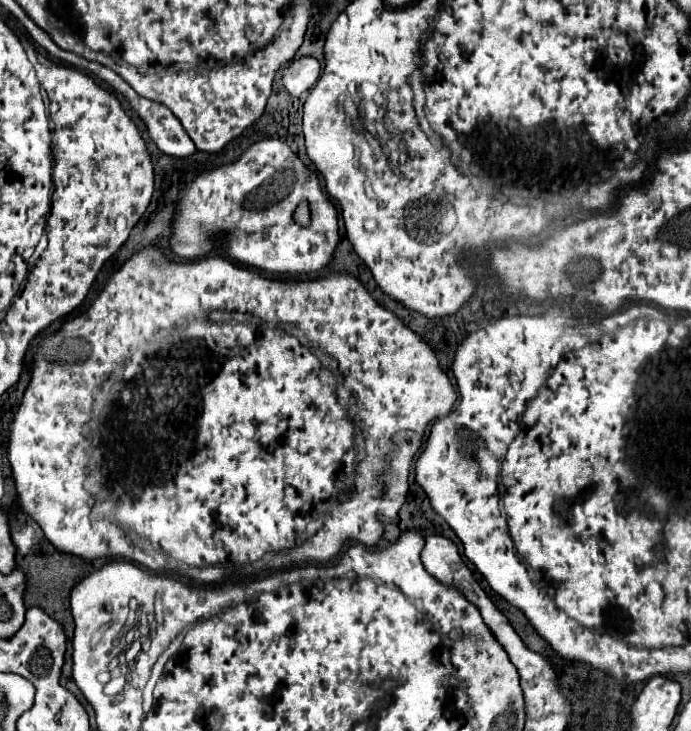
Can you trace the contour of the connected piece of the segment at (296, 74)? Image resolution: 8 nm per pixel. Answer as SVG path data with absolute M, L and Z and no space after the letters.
M302 56L298 60L292 60L282 70L282 84L292 96L300 96L302 92L310 90L320 76L320 64L312 56Z

